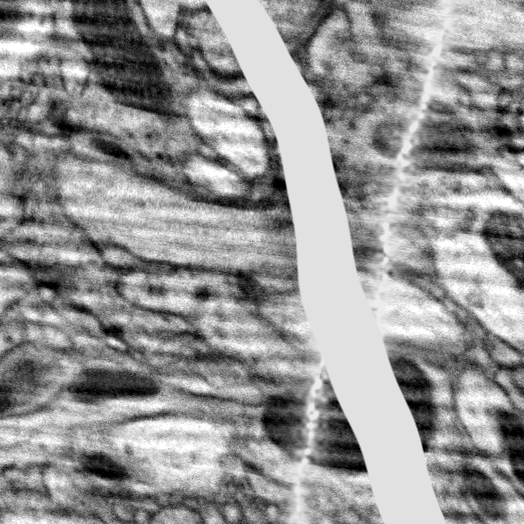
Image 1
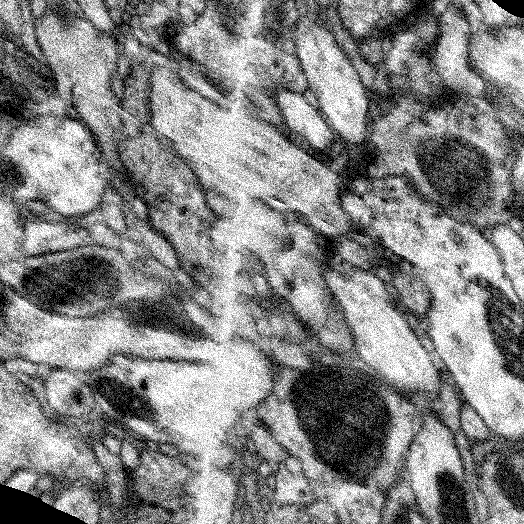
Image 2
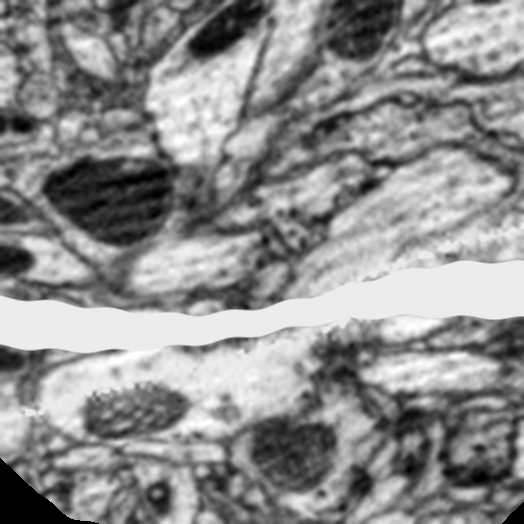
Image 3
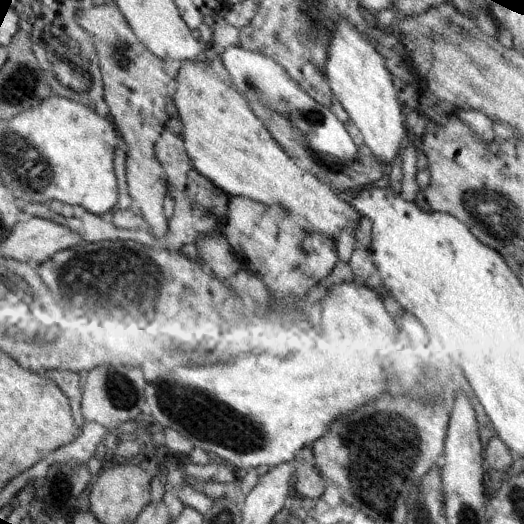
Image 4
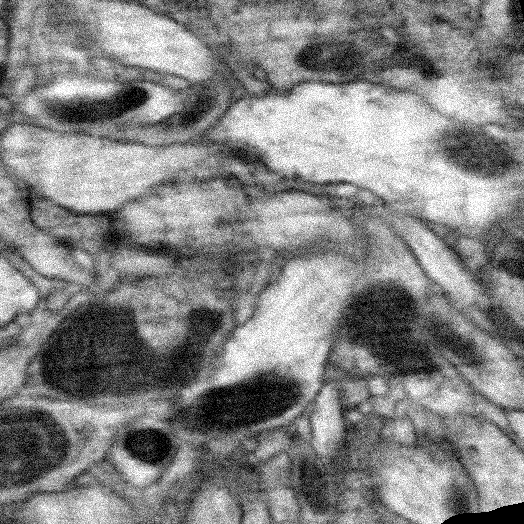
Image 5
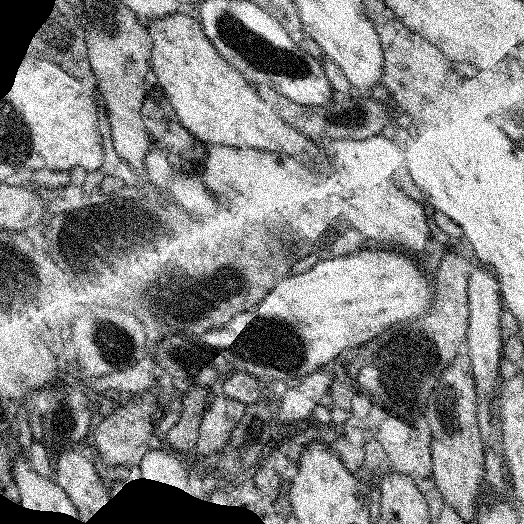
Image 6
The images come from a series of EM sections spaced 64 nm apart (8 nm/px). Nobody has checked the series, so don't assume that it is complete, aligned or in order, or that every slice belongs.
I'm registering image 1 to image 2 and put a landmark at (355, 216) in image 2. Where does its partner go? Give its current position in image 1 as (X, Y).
(289, 243)

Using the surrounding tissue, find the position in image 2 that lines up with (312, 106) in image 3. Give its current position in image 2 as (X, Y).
(180, 293)

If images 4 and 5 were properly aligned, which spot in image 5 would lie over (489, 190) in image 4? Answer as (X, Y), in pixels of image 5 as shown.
(317, 38)

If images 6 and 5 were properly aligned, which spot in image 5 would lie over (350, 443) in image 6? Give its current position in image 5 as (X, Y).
(392, 421)

